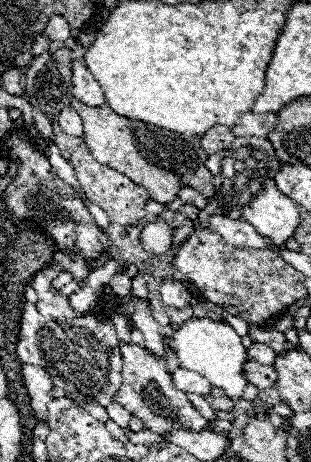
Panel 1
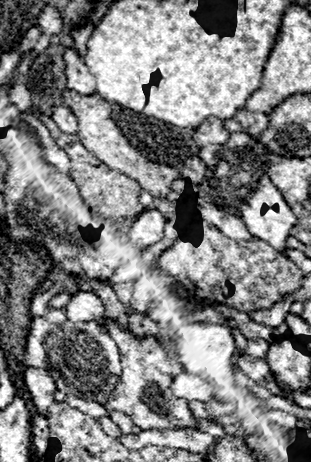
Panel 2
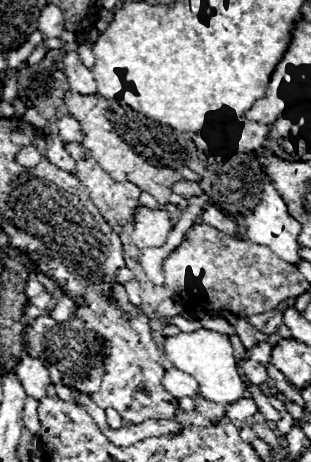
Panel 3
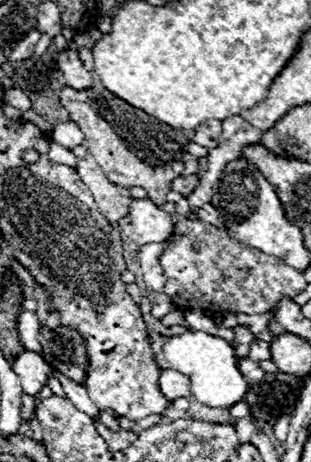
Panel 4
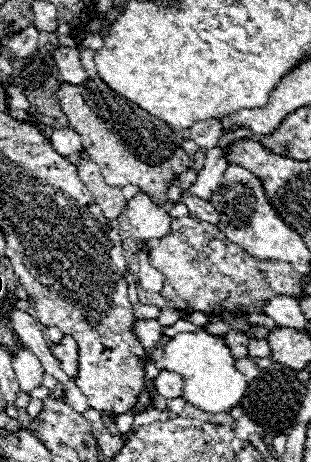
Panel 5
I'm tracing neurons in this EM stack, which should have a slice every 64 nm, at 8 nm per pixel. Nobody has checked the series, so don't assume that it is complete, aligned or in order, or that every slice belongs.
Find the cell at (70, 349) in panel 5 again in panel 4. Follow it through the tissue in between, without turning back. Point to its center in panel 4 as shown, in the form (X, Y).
(66, 346)

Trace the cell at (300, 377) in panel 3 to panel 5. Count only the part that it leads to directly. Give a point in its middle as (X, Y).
(293, 349)

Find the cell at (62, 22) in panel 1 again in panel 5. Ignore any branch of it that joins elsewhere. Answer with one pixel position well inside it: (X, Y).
(46, 14)

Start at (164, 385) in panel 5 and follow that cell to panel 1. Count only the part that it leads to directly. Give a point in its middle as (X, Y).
(189, 382)

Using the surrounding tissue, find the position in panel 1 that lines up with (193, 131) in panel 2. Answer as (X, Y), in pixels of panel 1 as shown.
(197, 137)

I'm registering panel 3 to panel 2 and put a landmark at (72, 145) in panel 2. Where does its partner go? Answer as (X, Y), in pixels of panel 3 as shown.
(77, 151)

